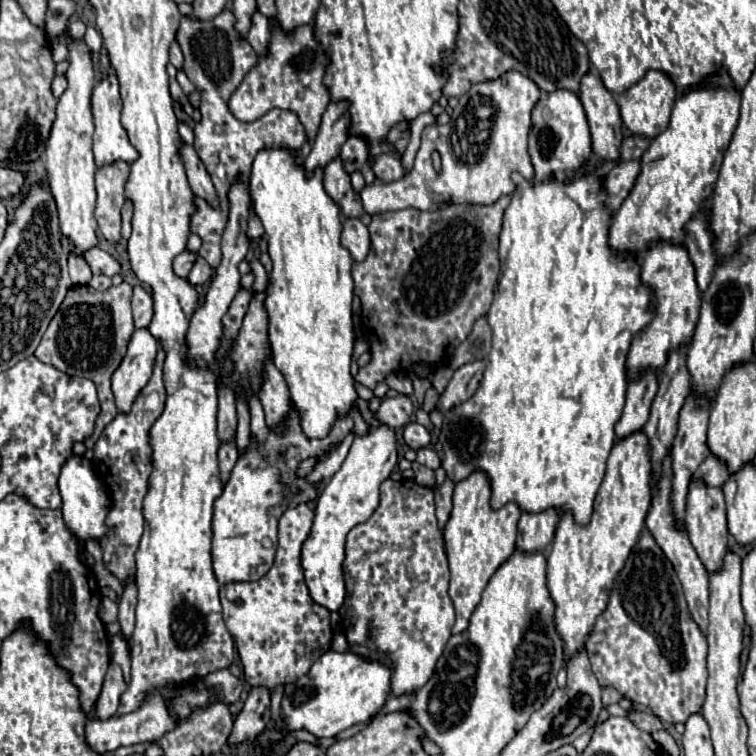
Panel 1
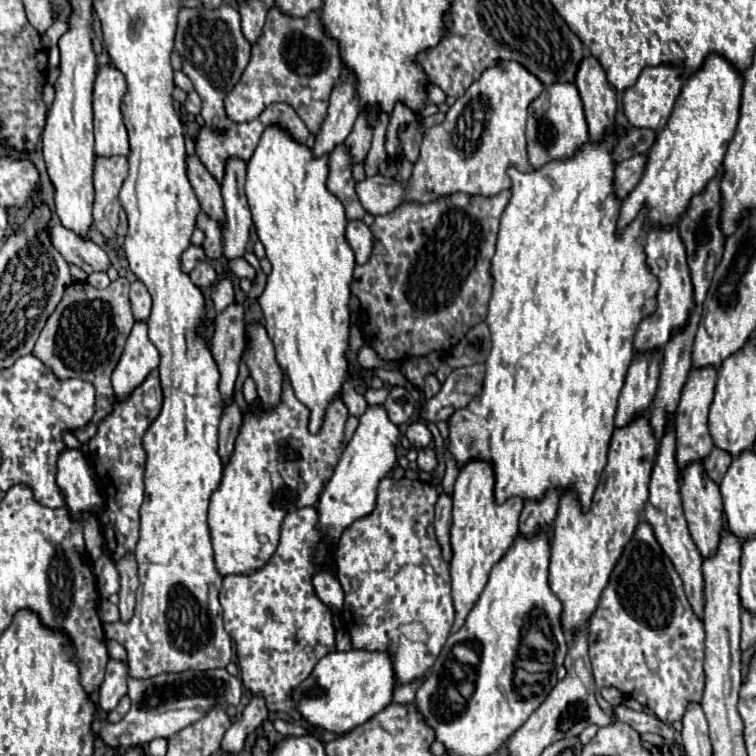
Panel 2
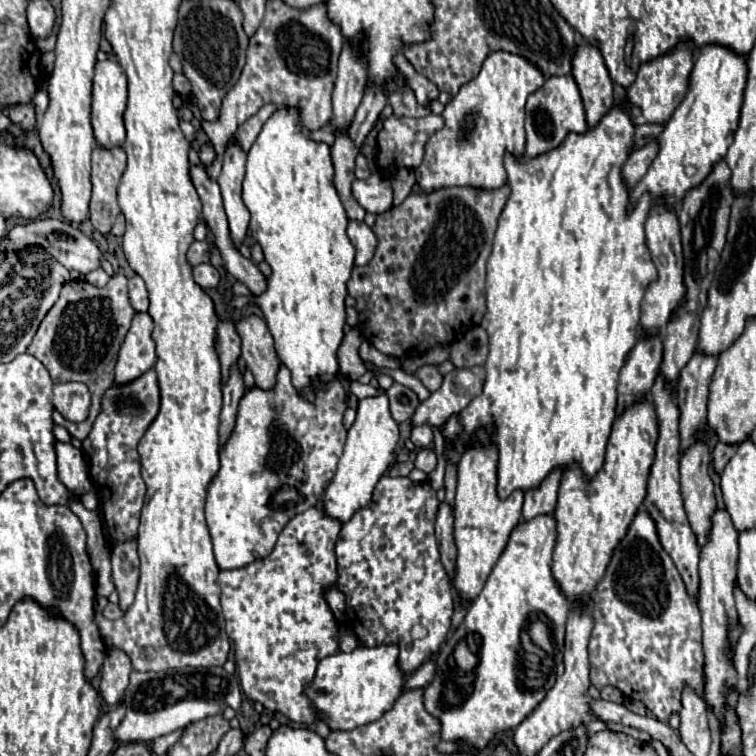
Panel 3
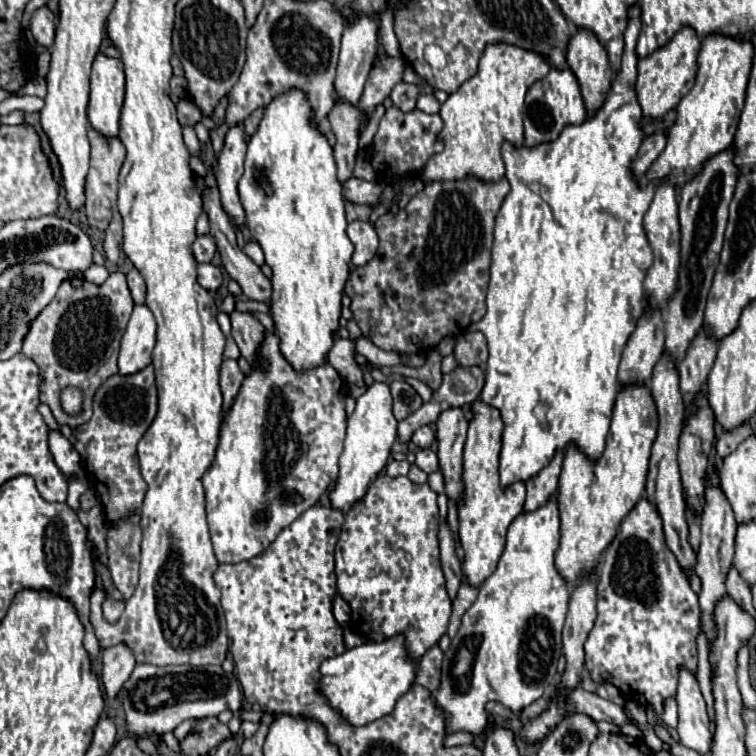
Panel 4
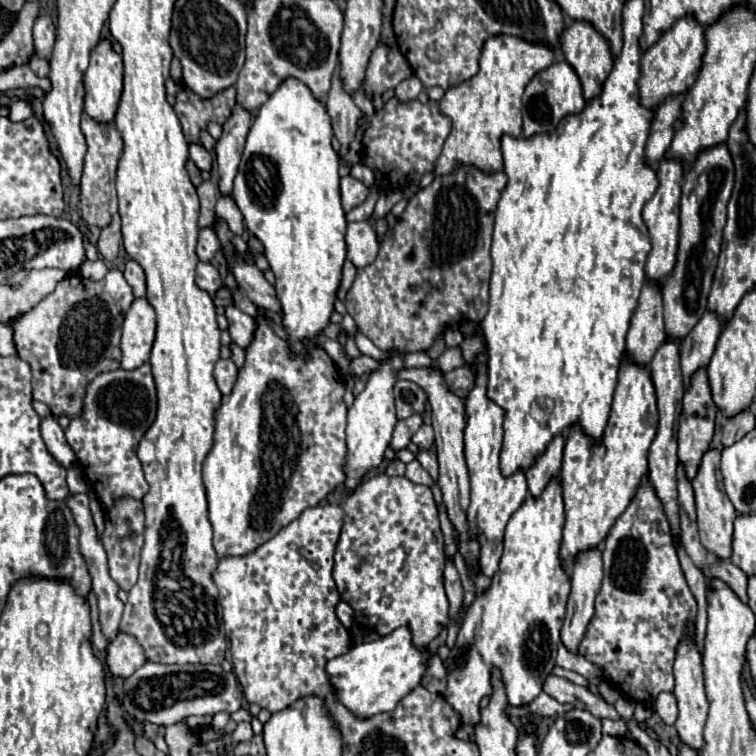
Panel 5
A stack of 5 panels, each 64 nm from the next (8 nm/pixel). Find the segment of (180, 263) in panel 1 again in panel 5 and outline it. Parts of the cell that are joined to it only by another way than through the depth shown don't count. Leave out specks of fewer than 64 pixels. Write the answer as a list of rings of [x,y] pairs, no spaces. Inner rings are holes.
[[[214,228],[200,230],[198,246],[196,246],[196,254],[198,254],[200,262],[210,262],[212,256],[214,256],[218,250],[220,250],[220,242],[218,242],[218,238],[216,238]]]

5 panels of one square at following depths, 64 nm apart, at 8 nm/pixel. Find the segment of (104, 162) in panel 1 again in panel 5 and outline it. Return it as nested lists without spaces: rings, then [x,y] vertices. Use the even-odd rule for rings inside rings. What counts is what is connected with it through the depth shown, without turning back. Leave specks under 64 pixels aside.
[[[102,40],[90,56],[90,66],[84,74],[86,100],[84,112],[98,124],[110,124],[116,118],[116,104],[122,92],[122,58],[112,50],[108,40]]]

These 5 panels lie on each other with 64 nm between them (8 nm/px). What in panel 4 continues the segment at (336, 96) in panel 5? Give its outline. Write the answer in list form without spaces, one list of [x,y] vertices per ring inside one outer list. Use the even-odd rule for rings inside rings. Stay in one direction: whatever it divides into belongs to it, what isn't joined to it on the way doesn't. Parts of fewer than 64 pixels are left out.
[[[336,102],[332,112],[328,114],[332,130],[336,134],[334,158],[338,166],[338,180],[344,184],[354,176],[354,158],[358,152],[358,128],[360,128],[360,112],[356,106],[346,102]]]

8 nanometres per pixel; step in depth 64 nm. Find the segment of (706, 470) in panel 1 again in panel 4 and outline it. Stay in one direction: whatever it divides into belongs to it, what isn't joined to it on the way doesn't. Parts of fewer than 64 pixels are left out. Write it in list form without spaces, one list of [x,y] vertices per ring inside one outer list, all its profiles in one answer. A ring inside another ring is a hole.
[[[742,424],[742,426],[736,428],[734,432],[724,432],[724,434],[718,438],[718,442],[716,442],[716,456],[722,460],[724,456],[728,456],[728,452],[734,452],[736,446],[738,446],[742,440],[746,440],[750,434],[752,434],[750,424]]]

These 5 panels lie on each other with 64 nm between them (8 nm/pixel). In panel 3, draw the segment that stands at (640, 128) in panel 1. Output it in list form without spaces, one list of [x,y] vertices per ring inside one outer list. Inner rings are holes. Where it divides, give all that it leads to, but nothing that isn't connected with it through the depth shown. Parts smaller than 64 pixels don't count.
[[[680,44],[670,54],[658,56],[652,62],[642,64],[634,84],[626,90],[628,104],[632,108],[640,110],[638,116],[632,116],[632,122],[634,124],[664,124],[664,122],[668,122],[674,108],[680,104],[680,100],[684,98],[684,94],[688,90],[692,66],[694,66],[694,56],[692,56],[690,44]]]

